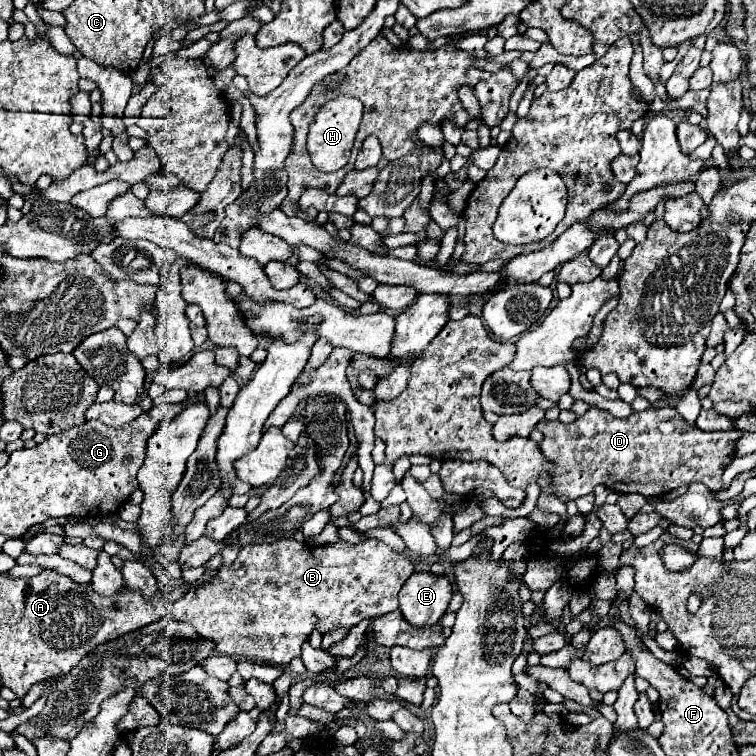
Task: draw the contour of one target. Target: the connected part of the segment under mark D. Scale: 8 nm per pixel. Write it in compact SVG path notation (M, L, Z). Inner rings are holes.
M591 408L573 424L541 420L537 430L545 436L541 452L551 462L551 478L561 502L591 494L597 484L619 494L641 494L645 498L663 496L685 484L701 482L711 492L721 492L721 474L731 464L735 442L741 434L703 434L687 424L673 408L647 408L629 418L615 418L611 412Z

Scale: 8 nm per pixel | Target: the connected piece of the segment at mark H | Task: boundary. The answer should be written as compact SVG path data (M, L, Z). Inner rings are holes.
M341 94L341 96L333 98L321 106L321 110L317 112L317 116L309 128L309 140L307 140L307 150L309 150L311 160L313 160L317 170L335 172L349 162L351 148L353 148L361 118L363 118L363 106L353 96Z

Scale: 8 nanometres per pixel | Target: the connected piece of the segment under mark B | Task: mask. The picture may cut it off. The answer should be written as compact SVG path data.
M283 538L279 542L273 542L273 544L253 544L253 546L243 546L237 560L229 566L229 568L219 568L219 574L213 582L207 582L203 586L199 586L197 590L193 592L187 592L181 600L177 600L173 604L173 616L175 620L179 622L189 622L193 624L193 628L207 640L215 642L215 652L217 654L225 654L225 656L243 656L243 658L259 658L259 660L265 660L273 666L287 666L295 656L301 656L301 646L309 640L309 634L317 628L321 634L327 634L331 630L337 630L337 628L351 628L351 626L357 626L361 620L365 618L375 618L375 616L381 616L381 614L387 614L387 612L393 612L397 610L397 594L401 590L401 586L405 584L405 580L413 574L413 562L409 560L407 554L401 554L401 552L395 552L391 550L385 542L381 540L365 540L361 544L347 544L343 540L339 540L337 544L327 544L327 546L305 546L303 542L297 542L293 538Z

